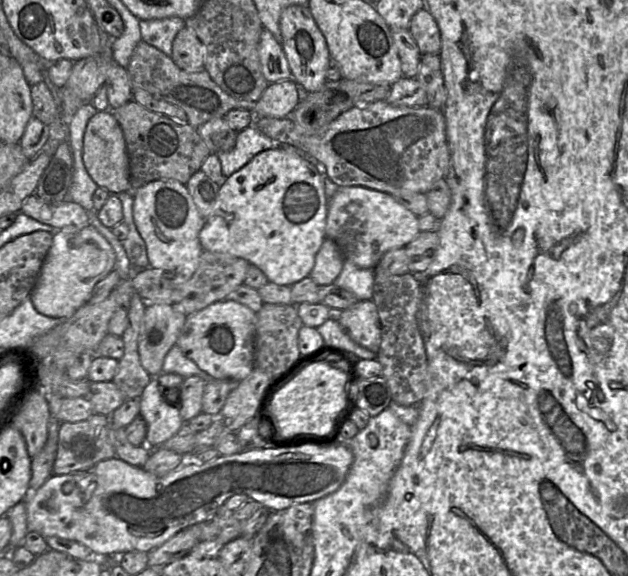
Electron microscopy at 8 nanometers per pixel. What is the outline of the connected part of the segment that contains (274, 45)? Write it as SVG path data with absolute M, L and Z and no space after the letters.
M265 28L261 32L259 40L259 58L262 73L269 83L292 78L281 44Z

